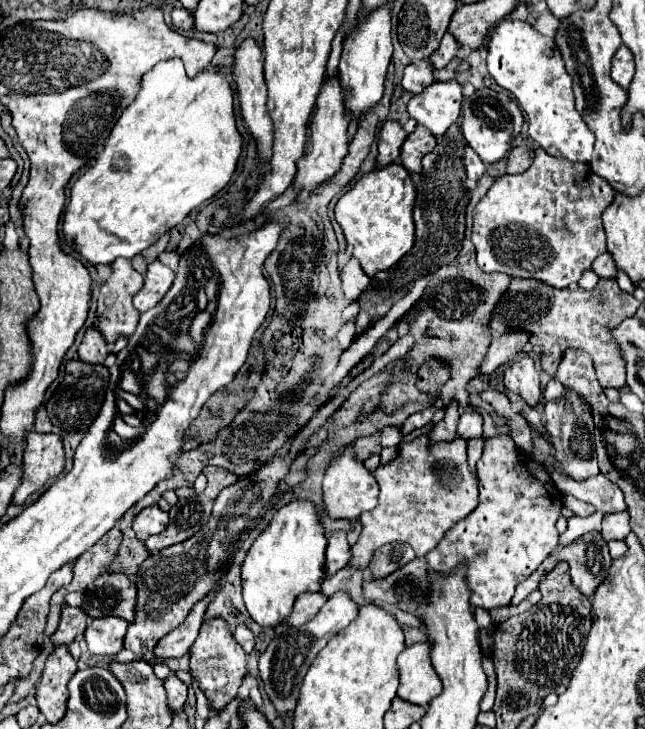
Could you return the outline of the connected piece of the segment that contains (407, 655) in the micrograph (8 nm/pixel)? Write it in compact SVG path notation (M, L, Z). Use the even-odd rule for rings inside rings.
M428 642L408 646L398 656L398 668L400 668L398 696L402 700L408 700L410 704L428 706L430 700L440 694L442 682L432 668L428 656Z

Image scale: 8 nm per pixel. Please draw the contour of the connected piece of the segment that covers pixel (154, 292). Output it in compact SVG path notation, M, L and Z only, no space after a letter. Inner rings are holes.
M154 260L152 264L148 264L148 272L144 276L142 290L136 292L136 296L134 296L134 306L140 312L150 310L164 298L164 294L172 286L172 282L174 282L174 272L168 266L164 266L162 262Z

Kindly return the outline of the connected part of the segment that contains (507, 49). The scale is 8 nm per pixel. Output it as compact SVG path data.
M502 20L490 34L488 72L498 86L512 92L518 106L526 112L528 134L540 148L556 158L590 162L594 136L574 108L572 80L552 38L542 36L528 22Z

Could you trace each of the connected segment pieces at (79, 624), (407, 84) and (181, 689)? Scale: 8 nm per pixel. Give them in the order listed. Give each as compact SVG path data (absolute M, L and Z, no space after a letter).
M64 604L62 616L60 616L60 626L58 626L58 630L52 634L54 646L74 642L80 634L84 634L84 628L86 628L86 626L88 626L88 616L84 616L84 610Z
M430 60L412 62L412 64L408 64L406 70L404 70L402 88L408 90L408 92L412 92L412 94L418 94L422 88L426 88L428 84L434 84L434 82L436 82L434 72L436 72L436 70L432 70Z
M170 674L168 680L164 682L164 688L166 688L166 694L168 694L168 706L172 710L180 710L186 702L188 686L176 674Z

